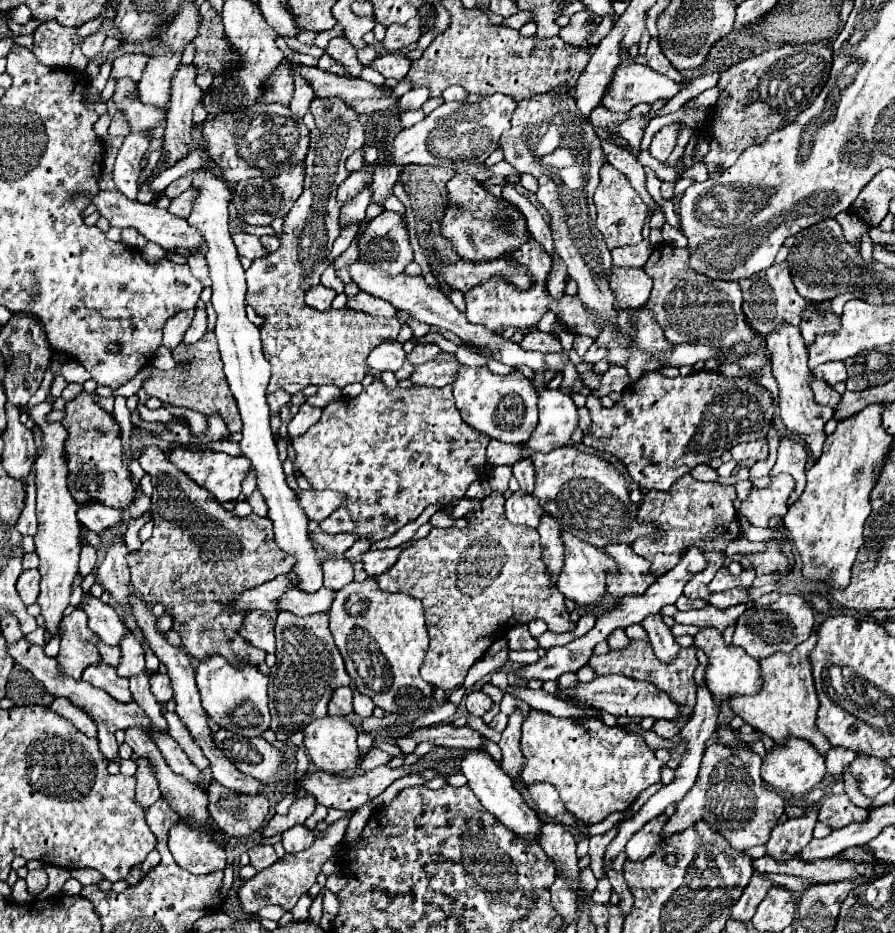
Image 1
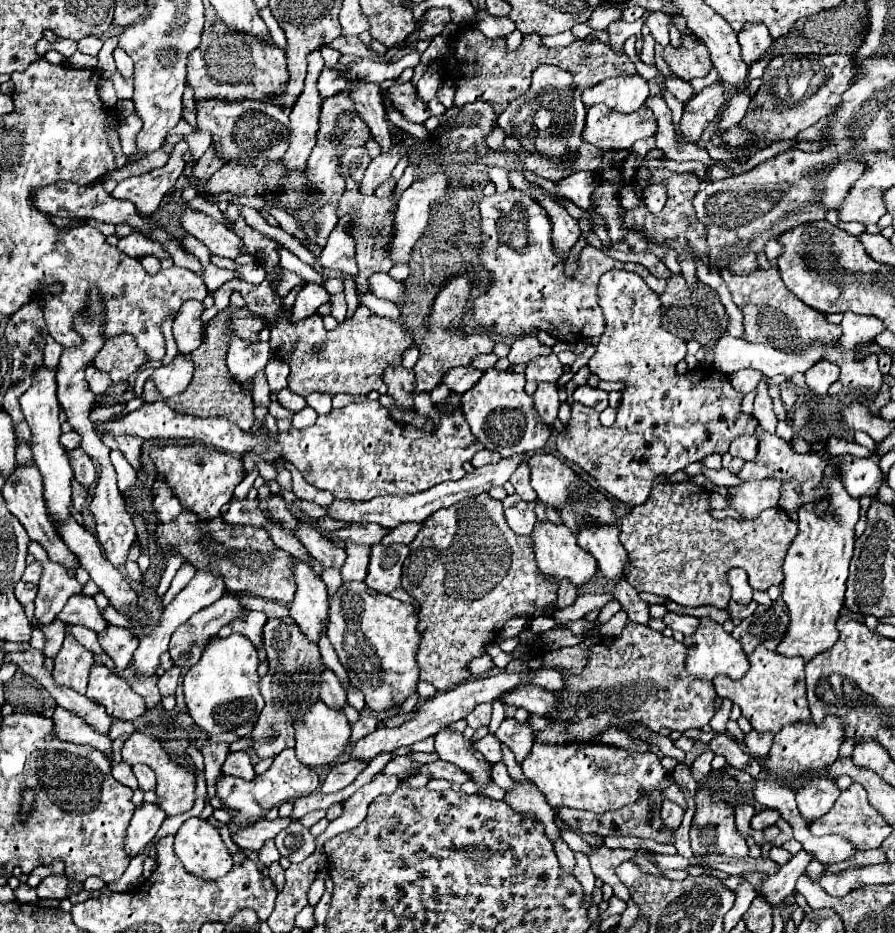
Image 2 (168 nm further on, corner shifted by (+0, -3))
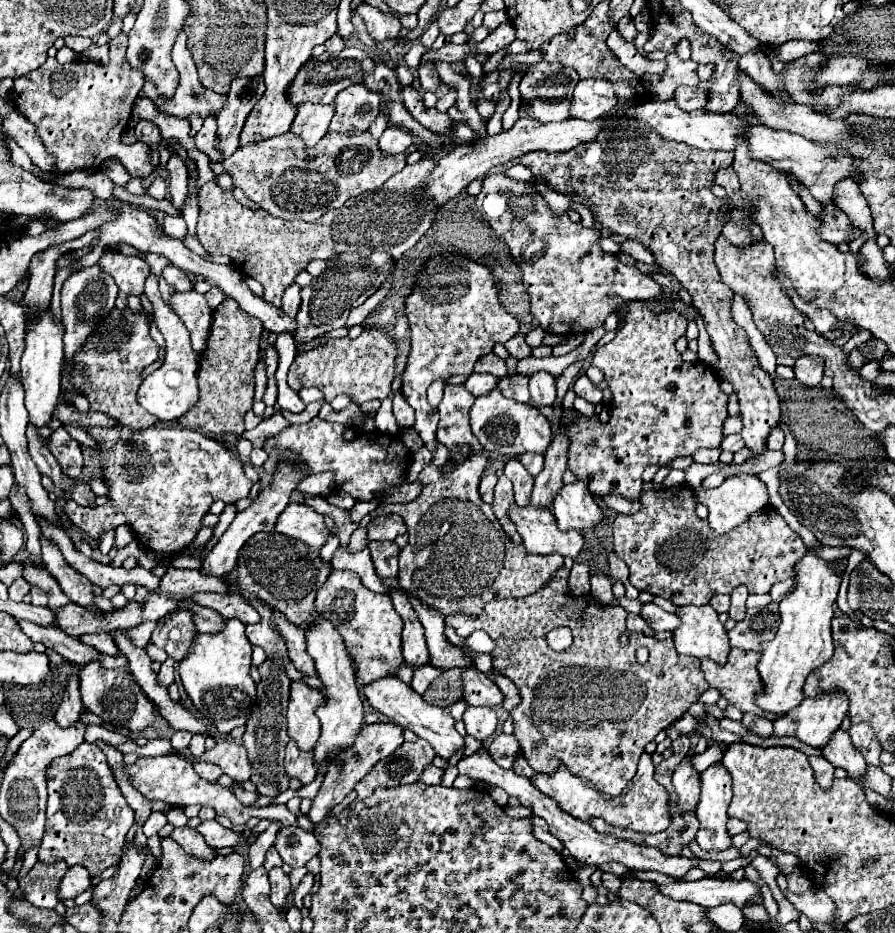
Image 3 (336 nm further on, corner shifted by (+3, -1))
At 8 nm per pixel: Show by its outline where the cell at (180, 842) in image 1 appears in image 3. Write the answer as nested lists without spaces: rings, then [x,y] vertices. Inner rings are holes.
[[[184,826],[184,828],[174,828],[172,834],[170,834],[172,840],[176,840],[182,850],[188,854],[188,856],[194,856],[198,860],[214,860],[218,854],[216,854],[216,848],[208,846],[204,836],[200,836],[194,828],[190,826]]]

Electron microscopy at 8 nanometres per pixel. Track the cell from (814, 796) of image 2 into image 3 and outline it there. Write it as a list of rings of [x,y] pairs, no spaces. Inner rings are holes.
[[[810,756],[810,766],[814,770],[814,780],[818,782],[820,788],[830,788],[834,782],[834,768],[832,764],[828,764],[828,760],[824,760],[822,756]]]

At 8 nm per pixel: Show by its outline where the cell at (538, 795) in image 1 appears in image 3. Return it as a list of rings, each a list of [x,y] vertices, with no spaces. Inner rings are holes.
[[[670,778],[670,790],[668,788],[666,790],[672,798],[670,800],[670,820],[672,822],[670,822],[670,826],[664,832],[658,832],[658,834],[640,834],[640,832],[632,832],[632,830],[626,830],[626,828],[616,828],[616,826],[604,822],[602,818],[592,818],[590,824],[598,832],[614,832],[614,836],[620,836],[624,840],[632,840],[636,844],[648,844],[648,846],[660,848],[668,856],[680,854],[680,850],[684,846],[688,846],[688,842],[696,836],[696,832],[698,832],[698,820],[694,816],[694,810],[682,812],[676,808],[677,795],[672,785],[672,778]]]

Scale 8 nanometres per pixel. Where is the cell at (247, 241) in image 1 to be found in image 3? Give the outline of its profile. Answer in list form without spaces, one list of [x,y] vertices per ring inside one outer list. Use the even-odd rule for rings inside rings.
[[[170,158],[168,160],[168,172],[170,172],[170,202],[176,210],[184,208],[184,202],[188,200],[188,170],[182,158]]]

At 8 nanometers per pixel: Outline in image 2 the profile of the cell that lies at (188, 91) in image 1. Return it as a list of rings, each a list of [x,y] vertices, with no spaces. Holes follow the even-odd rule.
[[[187,142],[175,144],[175,150],[163,168],[155,168],[149,174],[125,178],[123,182],[117,184],[111,196],[119,200],[129,200],[135,204],[139,214],[151,216],[159,208],[161,200],[173,190],[177,178],[181,176],[185,168],[185,162],[183,162],[185,150],[187,150]]]

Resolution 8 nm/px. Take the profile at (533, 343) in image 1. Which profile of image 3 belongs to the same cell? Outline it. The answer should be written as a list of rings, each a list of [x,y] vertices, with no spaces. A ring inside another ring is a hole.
[[[518,334],[512,340],[508,340],[504,346],[518,360],[522,360],[522,358],[526,358],[526,356],[531,354],[531,348],[527,345],[526,340],[524,340],[524,336],[518,336]]]

